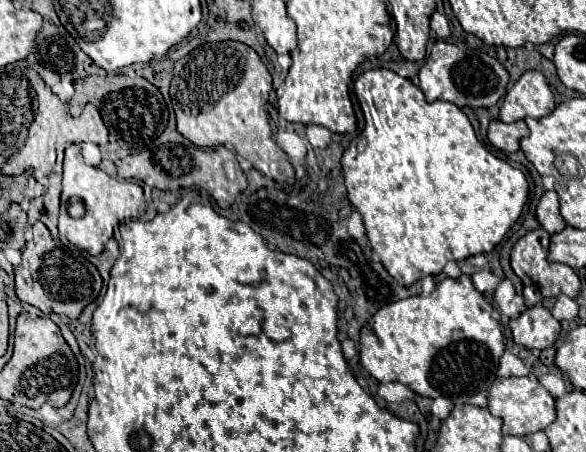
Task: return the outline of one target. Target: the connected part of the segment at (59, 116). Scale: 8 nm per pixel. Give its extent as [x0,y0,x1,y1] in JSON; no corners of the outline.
[20,70,108,178]

